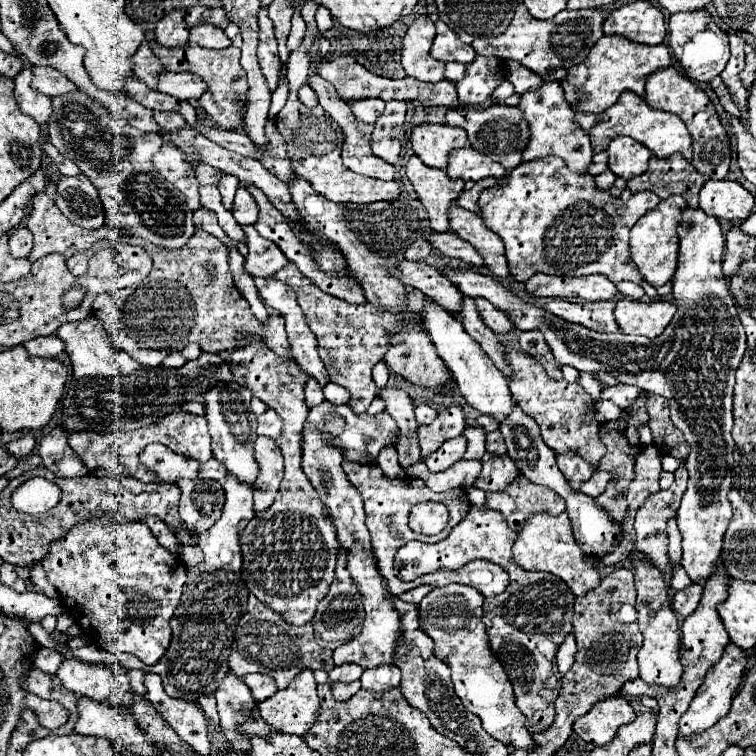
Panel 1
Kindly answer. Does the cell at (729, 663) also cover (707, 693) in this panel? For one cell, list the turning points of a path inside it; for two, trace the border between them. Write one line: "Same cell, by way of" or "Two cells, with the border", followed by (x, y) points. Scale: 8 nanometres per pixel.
Same cell, by way of (723, 676)

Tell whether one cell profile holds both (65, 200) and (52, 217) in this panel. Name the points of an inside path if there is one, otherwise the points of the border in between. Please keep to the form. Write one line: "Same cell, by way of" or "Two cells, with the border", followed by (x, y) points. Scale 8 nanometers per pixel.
Two cells, with the border (57, 179), (57, 192), (54, 196), (55, 205), (63, 212), (66, 220), (85, 229), (98, 229), (103, 226)

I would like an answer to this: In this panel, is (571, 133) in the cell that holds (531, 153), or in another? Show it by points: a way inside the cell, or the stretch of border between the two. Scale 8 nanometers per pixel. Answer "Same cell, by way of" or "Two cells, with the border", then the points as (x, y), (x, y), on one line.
Same cell, by way of (551, 139)

